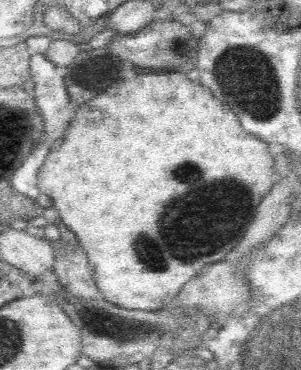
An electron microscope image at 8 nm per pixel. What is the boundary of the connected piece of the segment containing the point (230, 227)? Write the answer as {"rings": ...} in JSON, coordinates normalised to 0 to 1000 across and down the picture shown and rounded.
{"rings":[[[498,186],[488,197],[449,197],[439,214],[405,208],[399,216],[375,219],[342,243],[346,246],[336,246],[326,257],[319,257],[319,262],[306,262],[299,273],[286,273],[279,284],[266,284],[266,289],[259,289],[259,300],[243,305],[246,316],[239,316],[239,327],[233,327],[226,349],[213,354],[213,365],[206,365],[186,386],[173,386],[173,397],[166,397],[166,408],[150,424],[140,451],[133,451],[130,465],[123,468],[123,503],[136,524],[159,527],[159,532],[173,538],[176,559],[186,562],[196,576],[193,595],[209,597],[213,608],[219,608],[233,624],[249,630],[262,665],[279,670],[279,681],[289,689],[289,703],[296,705],[302,722],[306,749],[312,749],[312,759],[319,759],[319,770],[326,770],[326,781],[332,781],[332,792],[339,792],[336,803],[346,803],[346,811],[379,824],[392,824],[419,835],[512,841],[555,830],[565,819],[581,816],[611,770],[618,770],[618,765],[625,765],[645,743],[658,743],[671,722],[704,716],[704,711],[718,711],[718,705],[744,700],[744,695],[751,695],[751,689],[757,689],[757,684],[764,684],[764,678],[771,678],[777,668],[787,668],[791,657],[804,651],[804,641],[811,641],[811,624],[817,624],[824,603],[831,603],[831,597],[837,597],[837,586],[850,581],[857,551],[914,497],[914,427],[897,414],[897,405],[890,405],[894,384],[874,381],[860,370],[814,357],[804,335],[787,319],[787,311],[751,278],[744,278],[744,273],[718,268],[718,262],[711,262],[711,251],[691,241],[691,232],[671,230],[661,219],[631,216],[625,203],[611,195],[585,192],[578,186]]]}

